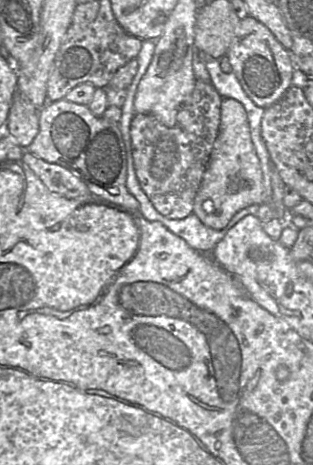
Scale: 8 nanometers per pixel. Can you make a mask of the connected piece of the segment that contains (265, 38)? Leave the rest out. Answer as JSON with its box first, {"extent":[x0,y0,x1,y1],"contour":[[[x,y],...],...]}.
{"extent":[225,16,295,106],"contour":[[[252,16],[240,19],[225,57],[228,58],[245,93],[257,106],[271,106],[292,86],[295,65],[290,51],[282,46],[264,24]]]}

